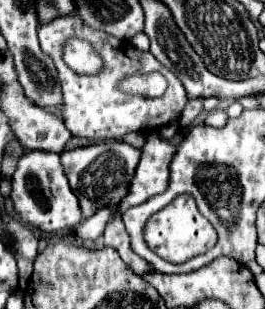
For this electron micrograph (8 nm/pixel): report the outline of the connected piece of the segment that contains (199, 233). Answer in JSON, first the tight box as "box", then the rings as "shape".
{"box":[145,195,217,263],"shape":[[[177,195],[165,209],[153,213],[149,221],[145,223],[145,243],[153,253],[157,253],[161,259],[169,263],[185,263],[191,257],[197,257],[201,253],[207,253],[217,243],[217,231],[205,217],[201,217],[193,197],[189,195]]]}

